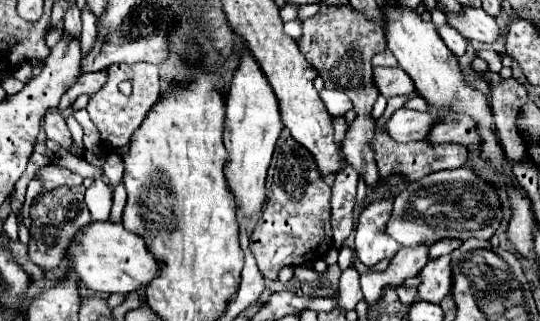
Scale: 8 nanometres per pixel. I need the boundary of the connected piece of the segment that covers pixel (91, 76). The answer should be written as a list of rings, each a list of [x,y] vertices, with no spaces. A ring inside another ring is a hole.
[[[98,71],[98,73],[84,73],[78,77],[78,81],[68,89],[66,97],[62,97],[62,101],[58,105],[60,111],[68,109],[72,105],[72,101],[78,97],[78,95],[92,95],[96,93],[98,89],[102,89],[102,85],[106,83],[106,71]]]

